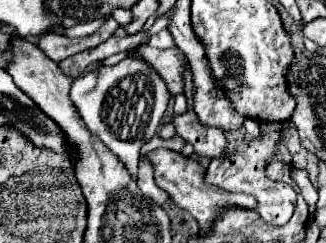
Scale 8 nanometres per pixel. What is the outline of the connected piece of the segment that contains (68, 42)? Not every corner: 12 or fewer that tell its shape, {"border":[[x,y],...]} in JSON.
{"border":[[108,18],[90,36],[70,38],[48,32],[38,46],[54,62],[94,48],[118,28]]}

